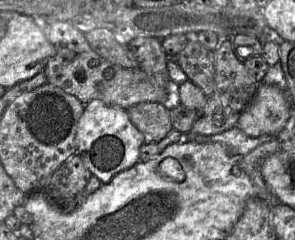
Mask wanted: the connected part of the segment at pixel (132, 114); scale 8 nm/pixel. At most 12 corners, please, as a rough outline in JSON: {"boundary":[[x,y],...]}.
{"boundary":[[138,103],[127,112],[145,143],[173,129],[162,103]]}

